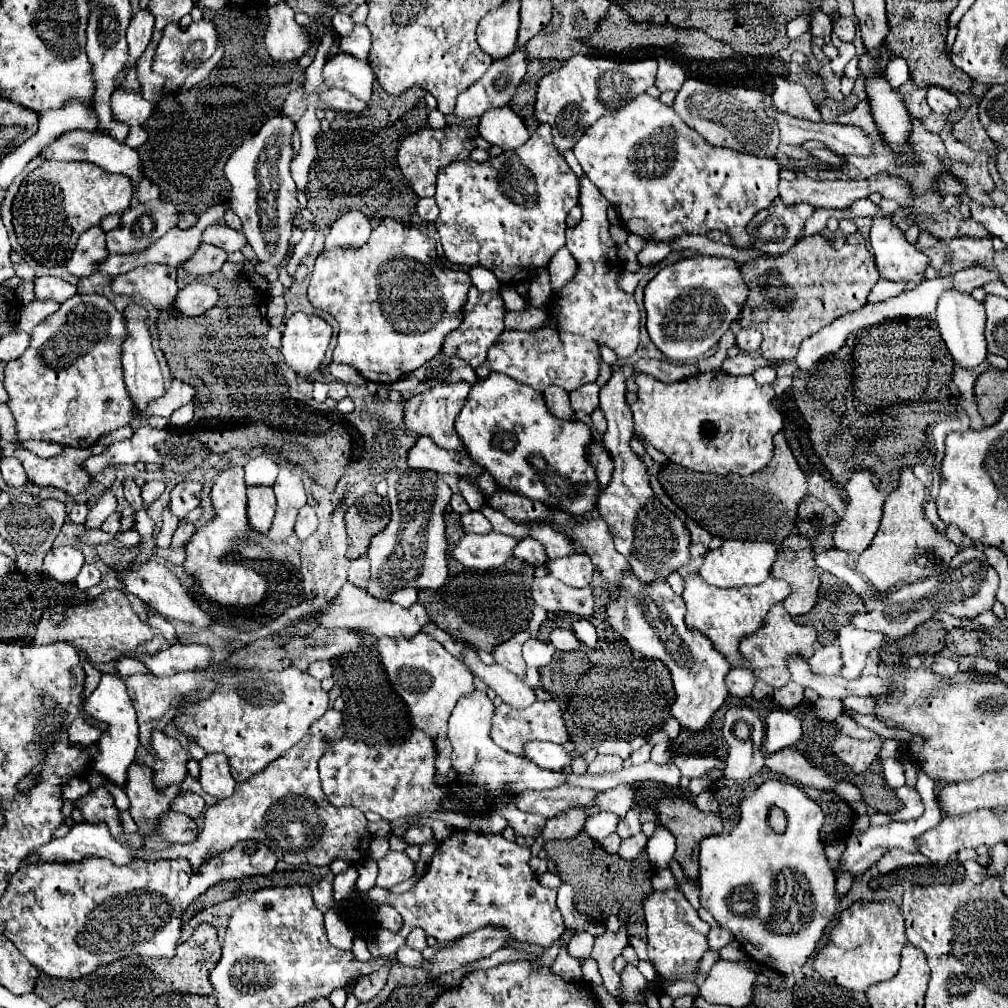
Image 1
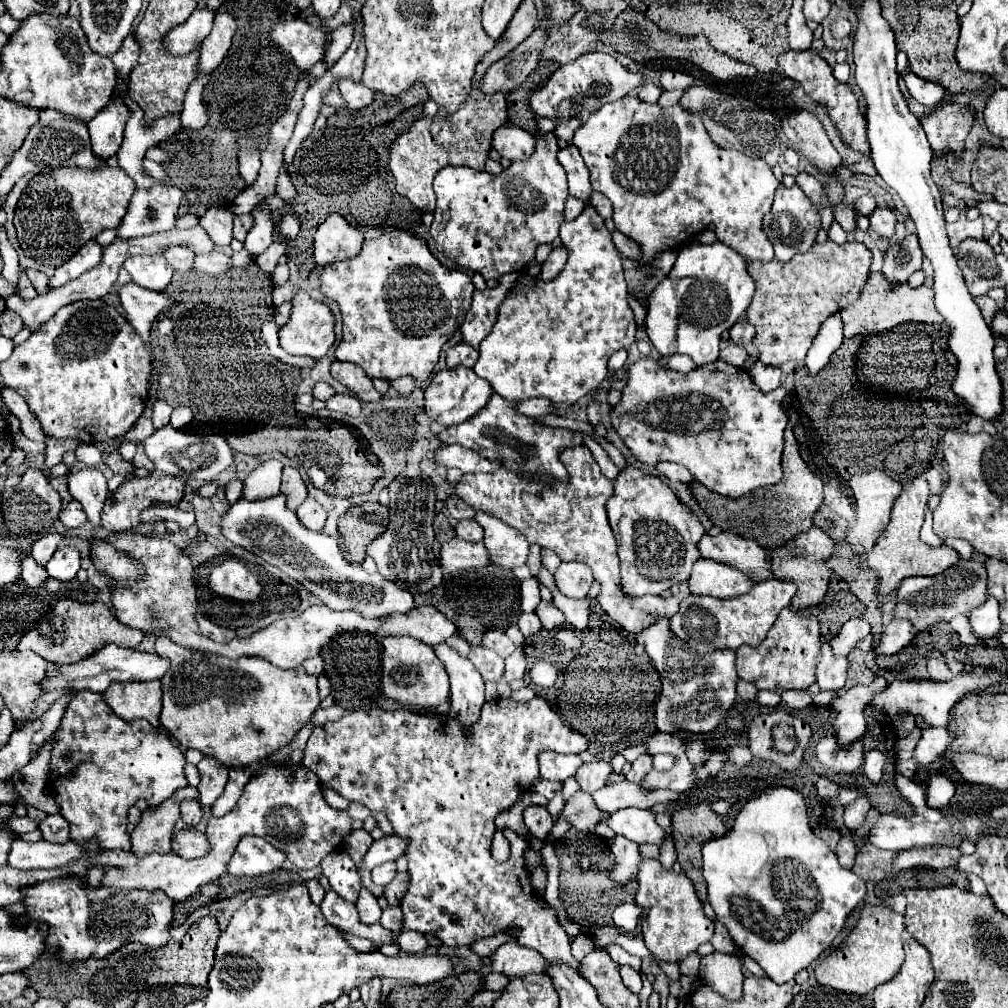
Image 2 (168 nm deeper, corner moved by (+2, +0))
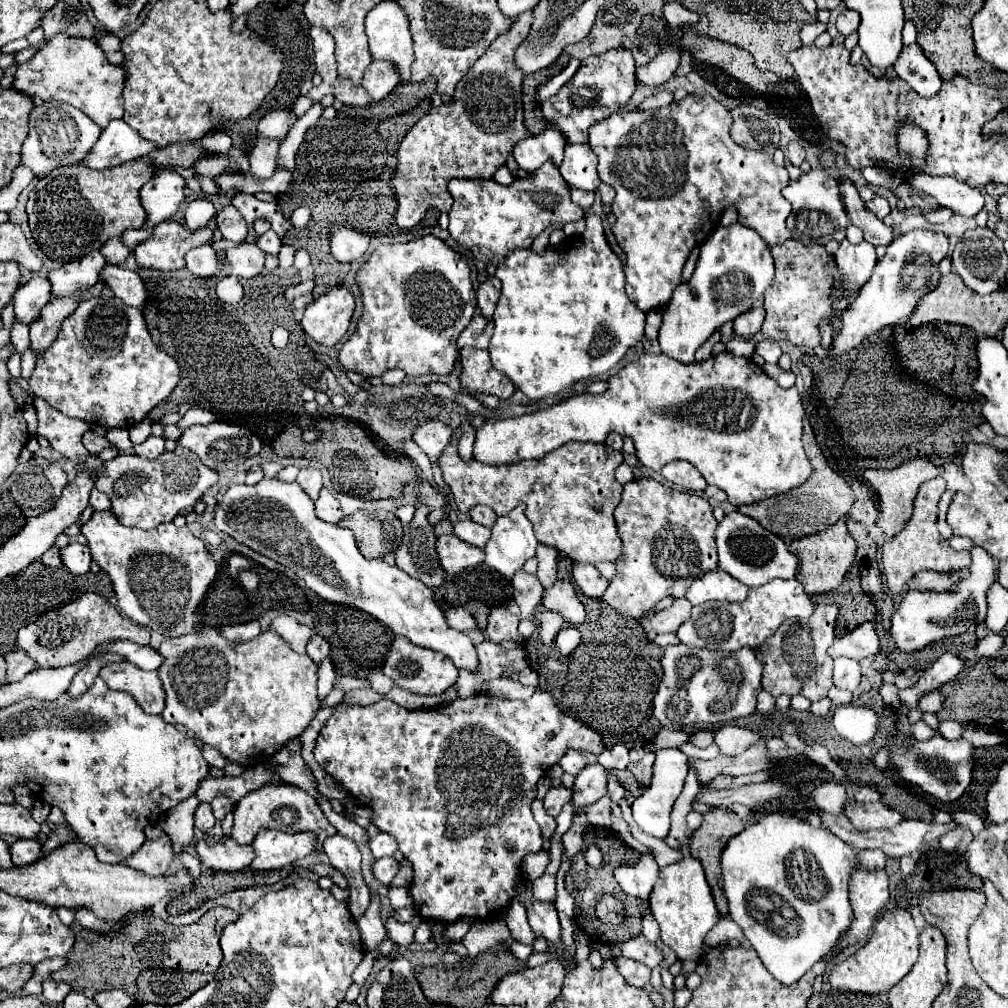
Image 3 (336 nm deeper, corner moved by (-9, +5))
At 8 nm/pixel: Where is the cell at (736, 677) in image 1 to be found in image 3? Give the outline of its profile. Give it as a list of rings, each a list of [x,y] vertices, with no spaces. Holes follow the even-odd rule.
[[[760,691],[760,695],[758,695],[758,711],[760,713],[770,713],[774,709],[774,697],[772,695],[768,695],[768,691]]]

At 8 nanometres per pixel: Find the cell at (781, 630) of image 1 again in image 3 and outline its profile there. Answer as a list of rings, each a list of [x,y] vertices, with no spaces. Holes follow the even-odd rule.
[[[816,605],[814,613],[808,619],[786,619],[778,631],[756,649],[756,659],[764,665],[762,673],[762,687],[778,695],[804,695],[810,701],[818,701],[828,695],[828,689],[832,687],[832,657],[828,655],[828,647],[834,643],[834,623],[836,623],[838,607],[836,605]]]

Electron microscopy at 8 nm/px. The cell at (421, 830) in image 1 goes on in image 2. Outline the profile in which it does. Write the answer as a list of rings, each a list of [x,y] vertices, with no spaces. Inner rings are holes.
[[[391,834],[391,836],[383,836],[381,840],[375,840],[375,842],[371,844],[371,848],[367,850],[359,876],[361,876],[363,886],[367,886],[367,888],[371,890],[371,893],[375,894],[377,898],[383,894],[384,889],[380,886],[375,886],[375,884],[371,882],[371,868],[377,866],[377,864],[383,864],[383,862],[387,862],[387,860],[397,860],[403,852],[405,852],[405,842],[403,842],[399,836],[393,836],[393,834]]]

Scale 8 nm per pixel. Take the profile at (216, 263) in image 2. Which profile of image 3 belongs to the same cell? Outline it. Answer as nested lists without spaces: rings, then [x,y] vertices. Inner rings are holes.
[[[236,245],[226,249],[226,259],[230,265],[230,275],[232,277],[254,277],[264,269],[264,251],[258,249],[258,245]]]

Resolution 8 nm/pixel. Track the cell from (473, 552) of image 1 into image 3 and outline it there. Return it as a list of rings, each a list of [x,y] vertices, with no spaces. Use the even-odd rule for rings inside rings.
[[[440,535],[436,541],[440,565],[448,575],[460,573],[468,567],[476,567],[484,561],[484,551],[460,541],[456,535]]]

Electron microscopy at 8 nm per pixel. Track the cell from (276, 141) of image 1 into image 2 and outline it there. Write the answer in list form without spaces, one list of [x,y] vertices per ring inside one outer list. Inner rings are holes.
[[[259,206],[253,208],[251,214],[255,216],[255,224],[253,224],[253,228],[249,230],[249,234],[245,238],[245,248],[251,254],[257,256],[257,254],[265,252],[269,248],[269,244],[273,242],[273,234],[277,230],[277,224],[271,218],[271,212],[269,210],[259,210]]]

